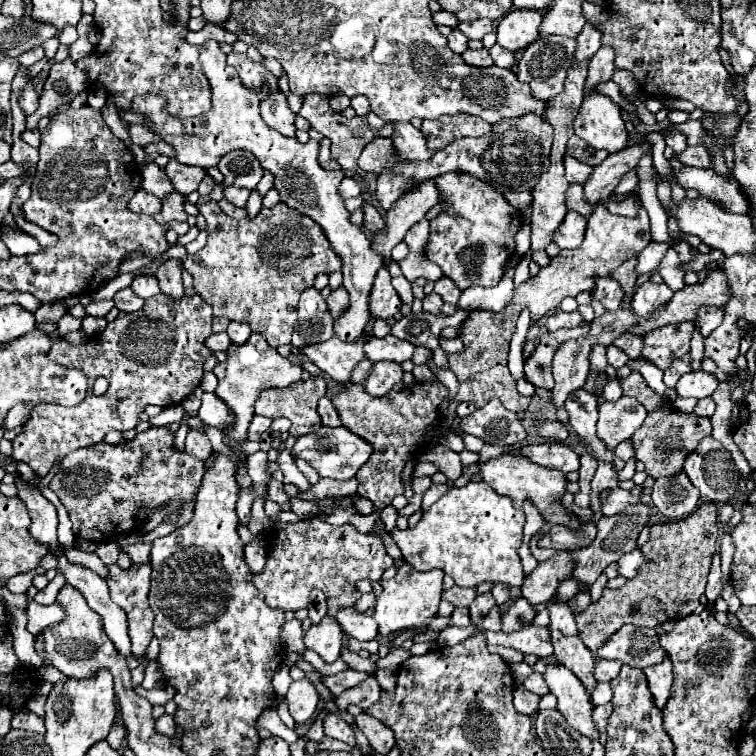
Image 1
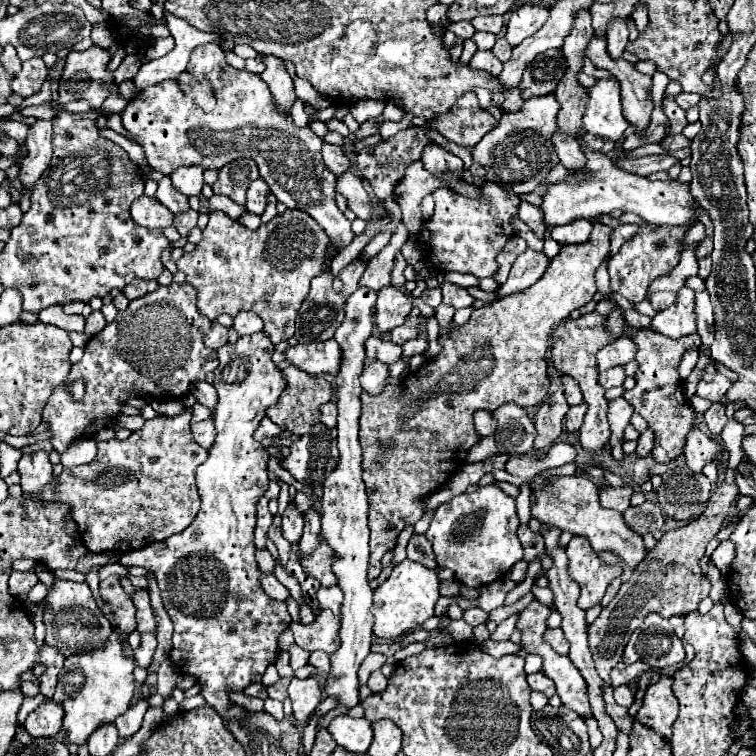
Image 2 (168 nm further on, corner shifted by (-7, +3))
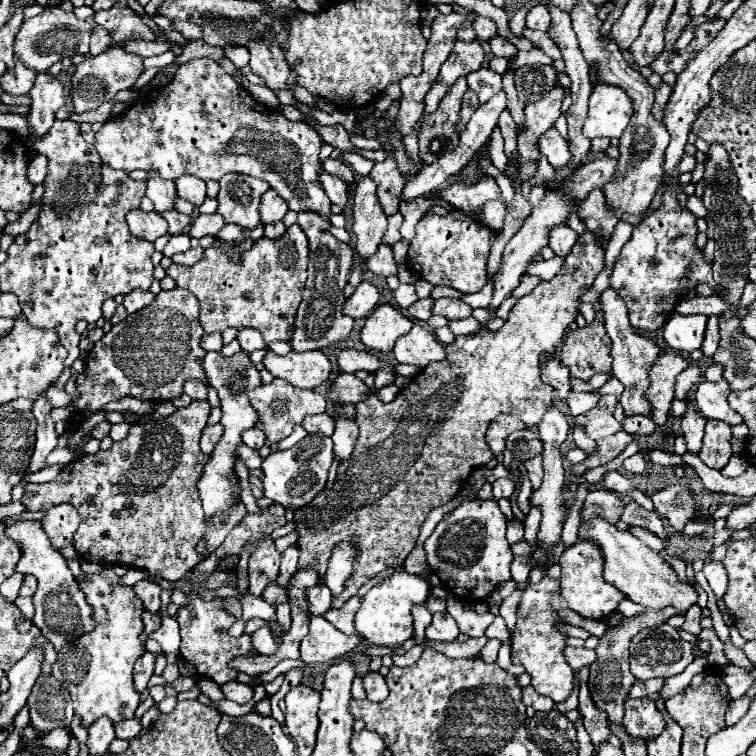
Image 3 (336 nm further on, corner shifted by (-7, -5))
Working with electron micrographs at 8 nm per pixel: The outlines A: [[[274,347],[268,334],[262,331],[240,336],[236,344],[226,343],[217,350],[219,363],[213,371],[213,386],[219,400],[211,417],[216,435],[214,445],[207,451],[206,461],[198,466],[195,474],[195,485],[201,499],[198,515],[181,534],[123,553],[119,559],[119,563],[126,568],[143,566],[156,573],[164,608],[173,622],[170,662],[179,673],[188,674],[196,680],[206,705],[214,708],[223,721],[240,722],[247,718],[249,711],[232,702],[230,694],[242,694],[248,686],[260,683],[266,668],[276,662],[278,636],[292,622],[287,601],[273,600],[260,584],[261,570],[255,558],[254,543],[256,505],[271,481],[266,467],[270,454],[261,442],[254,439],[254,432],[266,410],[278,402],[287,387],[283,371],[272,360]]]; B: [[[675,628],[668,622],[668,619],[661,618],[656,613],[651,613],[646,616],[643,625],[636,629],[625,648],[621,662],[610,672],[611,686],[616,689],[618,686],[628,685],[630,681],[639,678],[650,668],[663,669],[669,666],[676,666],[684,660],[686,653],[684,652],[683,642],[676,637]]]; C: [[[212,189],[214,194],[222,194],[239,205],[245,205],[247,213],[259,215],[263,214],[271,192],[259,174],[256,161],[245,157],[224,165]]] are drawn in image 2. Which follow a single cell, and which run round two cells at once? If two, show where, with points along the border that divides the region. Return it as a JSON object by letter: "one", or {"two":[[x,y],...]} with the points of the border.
{"A":"one","B":{"two":[[621,662],[624,661],[628,664],[639,660],[644,661],[651,667]]},"C":{"two":[[261,177],[254,179],[247,186],[244,195],[245,204]]}}

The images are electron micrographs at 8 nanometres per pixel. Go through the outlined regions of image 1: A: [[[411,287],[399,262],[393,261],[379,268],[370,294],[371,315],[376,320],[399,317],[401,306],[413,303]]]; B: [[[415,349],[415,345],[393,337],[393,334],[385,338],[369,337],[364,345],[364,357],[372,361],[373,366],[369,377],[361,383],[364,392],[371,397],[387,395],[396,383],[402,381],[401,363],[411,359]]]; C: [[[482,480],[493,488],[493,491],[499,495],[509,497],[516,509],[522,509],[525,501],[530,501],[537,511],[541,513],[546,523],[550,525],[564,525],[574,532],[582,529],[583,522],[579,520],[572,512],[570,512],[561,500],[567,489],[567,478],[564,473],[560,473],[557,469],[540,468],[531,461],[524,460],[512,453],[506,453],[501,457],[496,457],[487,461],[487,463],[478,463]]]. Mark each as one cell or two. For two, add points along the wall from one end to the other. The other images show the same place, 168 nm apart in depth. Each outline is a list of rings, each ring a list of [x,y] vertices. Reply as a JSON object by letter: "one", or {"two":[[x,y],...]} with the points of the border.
{"A":{"two":[[386,265],[390,284],[404,303]]},"B":{"two":[[373,364],[381,360],[391,360],[400,364]]},"C":"one"}

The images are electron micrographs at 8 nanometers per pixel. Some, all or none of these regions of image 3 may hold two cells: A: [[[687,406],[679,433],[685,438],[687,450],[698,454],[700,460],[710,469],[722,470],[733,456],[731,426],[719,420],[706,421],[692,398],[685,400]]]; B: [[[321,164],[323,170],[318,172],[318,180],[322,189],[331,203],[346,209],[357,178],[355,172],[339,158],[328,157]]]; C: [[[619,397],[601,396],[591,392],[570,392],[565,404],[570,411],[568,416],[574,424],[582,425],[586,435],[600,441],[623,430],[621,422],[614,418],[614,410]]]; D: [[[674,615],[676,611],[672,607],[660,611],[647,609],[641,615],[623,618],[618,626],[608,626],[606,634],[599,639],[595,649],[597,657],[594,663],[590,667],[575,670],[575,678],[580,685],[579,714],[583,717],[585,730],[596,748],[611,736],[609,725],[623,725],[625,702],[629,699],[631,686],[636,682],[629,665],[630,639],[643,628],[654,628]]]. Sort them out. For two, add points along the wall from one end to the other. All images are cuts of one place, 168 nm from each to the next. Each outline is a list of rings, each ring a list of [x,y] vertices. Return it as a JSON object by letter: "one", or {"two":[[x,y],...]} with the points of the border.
{"A":{"two":[[707,421],[704,425],[701,447],[697,451],[698,453]]},"B":{"two":[[323,169],[332,175],[340,177],[350,189]]},"C":{"two":[[601,397],[596,405],[583,413],[571,417]]},"D":{"two":[[589,667],[586,681],[589,696],[591,701],[606,714],[609,724]]}}

